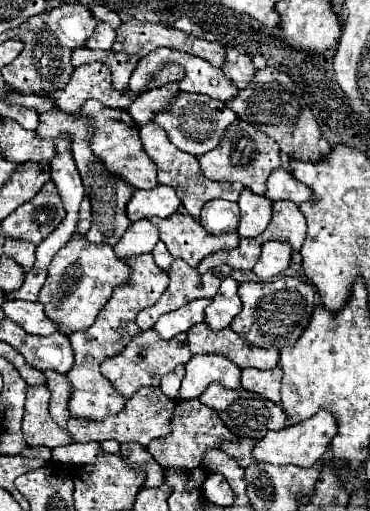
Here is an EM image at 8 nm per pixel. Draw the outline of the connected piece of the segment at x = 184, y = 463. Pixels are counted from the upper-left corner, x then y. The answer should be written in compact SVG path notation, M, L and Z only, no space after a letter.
M192 399L192 401L176 401L174 413L170 419L170 435L166 439L154 439L146 447L148 447L150 455L156 459L156 463L162 465L164 469L168 469L168 467L194 469L194 467L200 467L204 453L208 449L220 447L224 439L226 441L232 439L232 442L237 441L236 435L232 435L224 427L224 423L220 421L220 417L214 409L206 407L198 399Z

